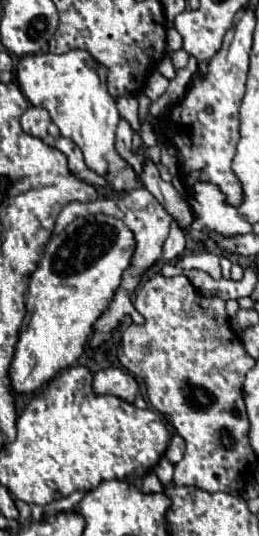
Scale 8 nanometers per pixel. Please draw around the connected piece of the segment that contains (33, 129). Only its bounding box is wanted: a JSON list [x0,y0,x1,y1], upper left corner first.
[22,106,50,138]

